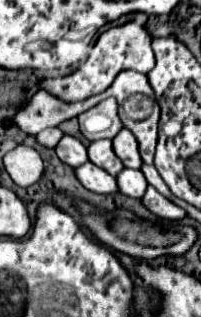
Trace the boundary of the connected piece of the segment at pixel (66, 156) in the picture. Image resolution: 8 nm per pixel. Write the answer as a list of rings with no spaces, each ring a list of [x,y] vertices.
[[[65,135],[65,137],[57,143],[55,153],[57,153],[57,157],[59,157],[63,163],[67,163],[67,165],[71,165],[71,167],[79,167],[79,165],[83,165],[83,163],[89,161],[85,145],[83,145],[79,139],[69,137],[69,135]]]

